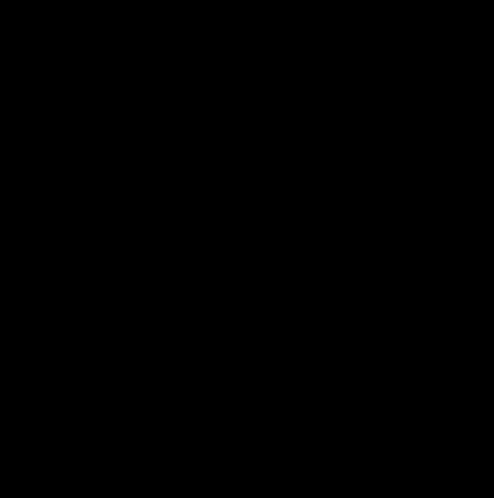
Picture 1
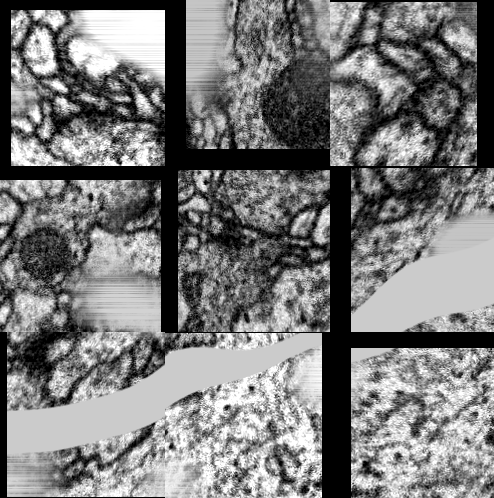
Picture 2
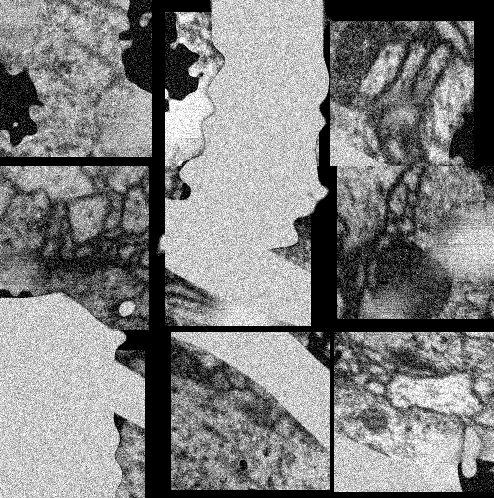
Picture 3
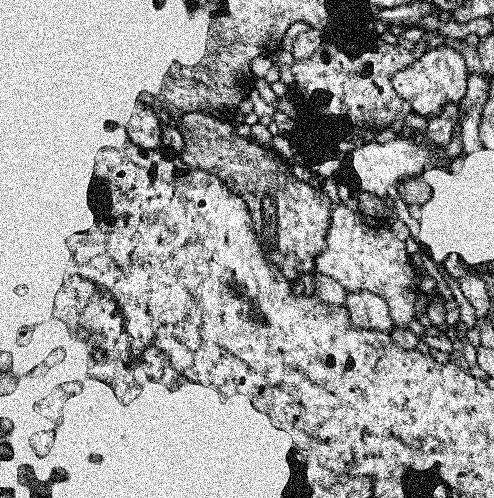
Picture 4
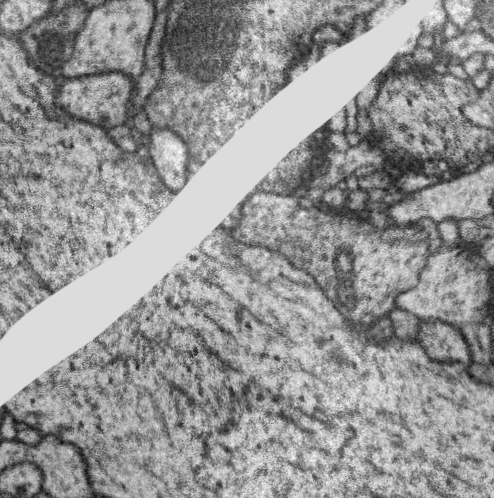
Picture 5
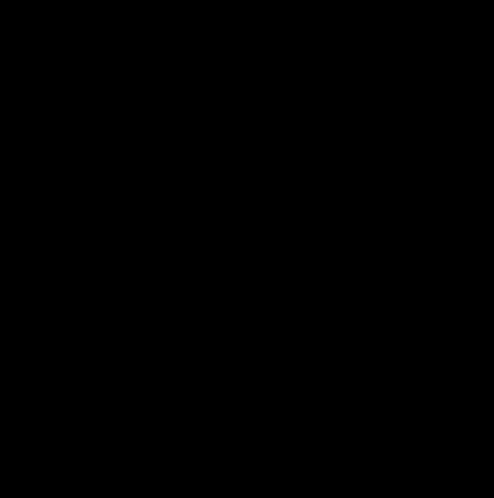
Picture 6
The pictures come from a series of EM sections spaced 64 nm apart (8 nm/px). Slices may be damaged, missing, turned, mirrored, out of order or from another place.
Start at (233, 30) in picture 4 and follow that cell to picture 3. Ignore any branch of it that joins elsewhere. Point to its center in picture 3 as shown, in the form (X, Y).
(427, 293)

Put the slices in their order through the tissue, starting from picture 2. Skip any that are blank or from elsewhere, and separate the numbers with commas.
2, 3, 5, 4

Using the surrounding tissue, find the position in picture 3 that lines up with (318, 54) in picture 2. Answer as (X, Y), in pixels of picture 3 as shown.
(387, 238)

